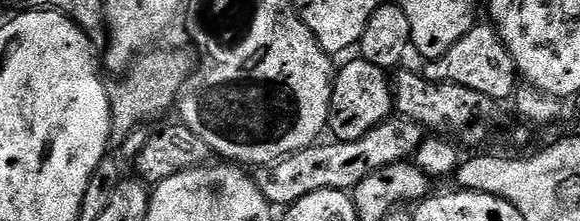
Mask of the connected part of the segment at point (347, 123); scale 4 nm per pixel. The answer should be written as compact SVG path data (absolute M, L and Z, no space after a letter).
M363 59L348 61L337 68L332 82L332 102L328 112L327 128L332 129L332 137L337 141L362 139L374 127L388 120L394 113L390 77L374 63Z

